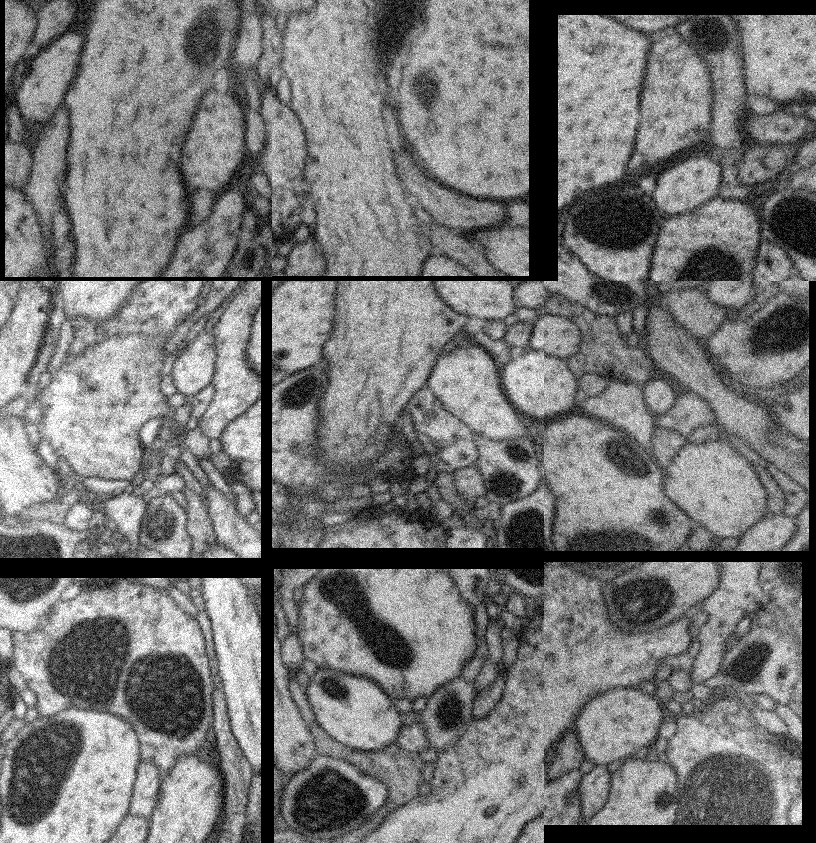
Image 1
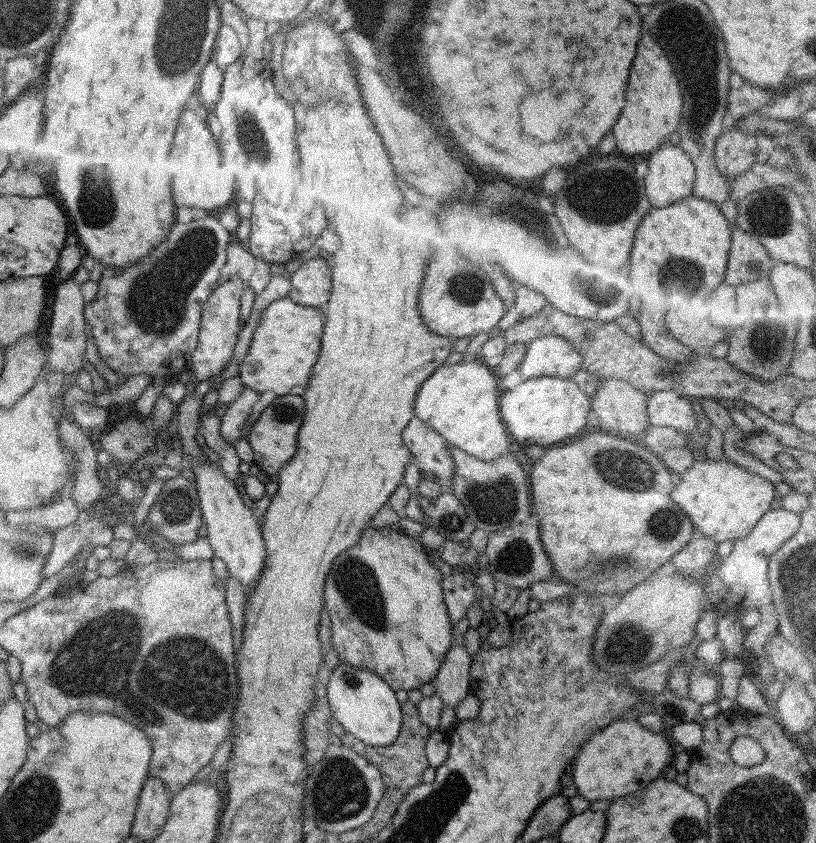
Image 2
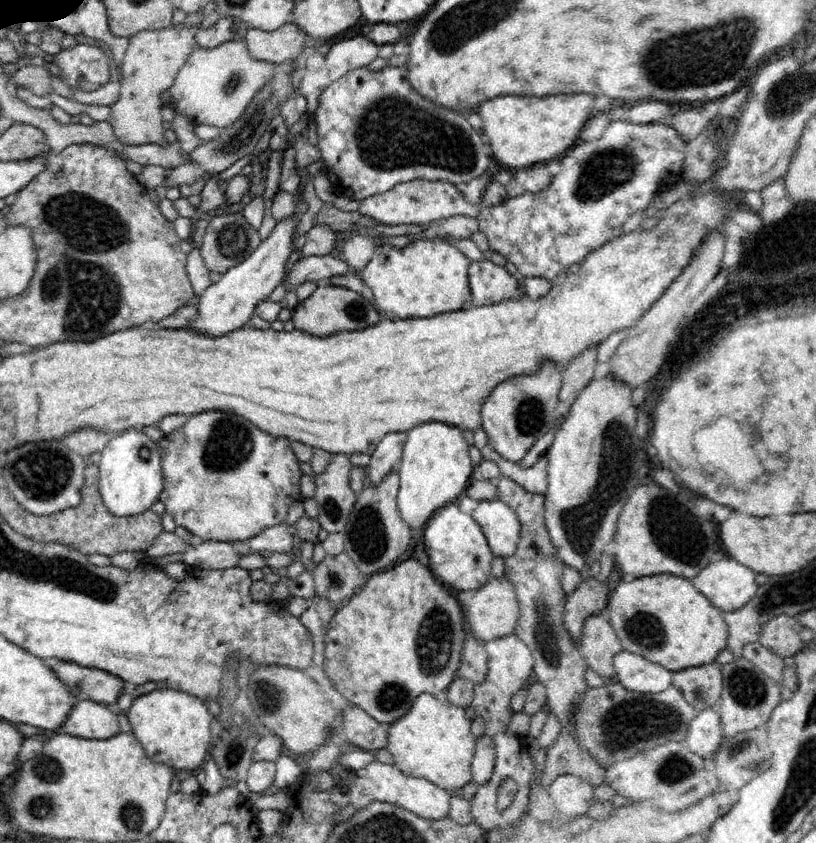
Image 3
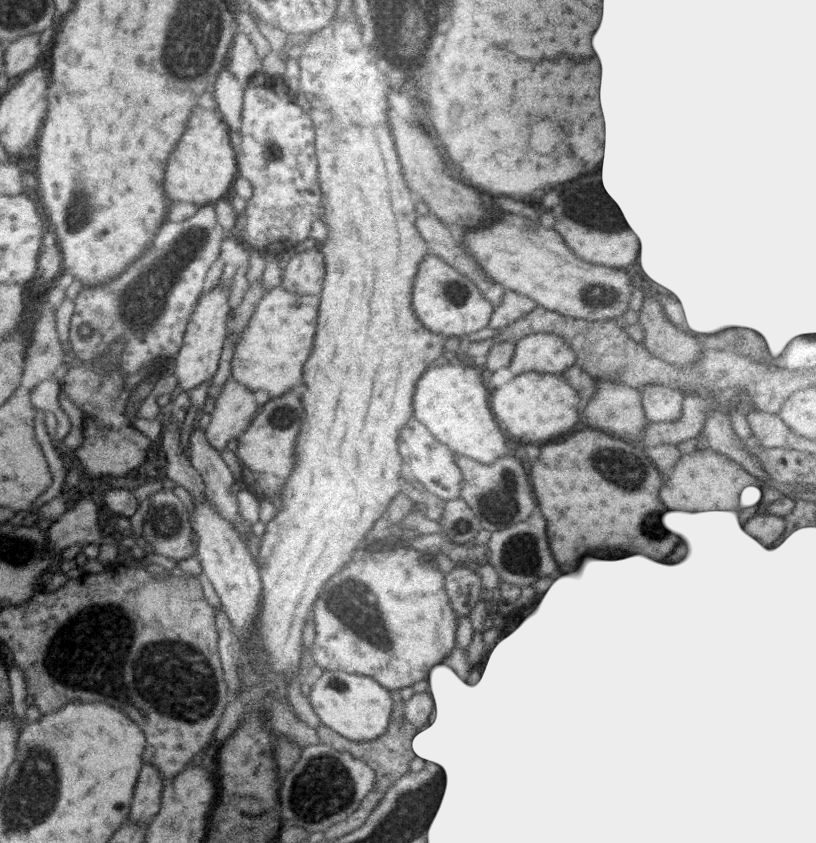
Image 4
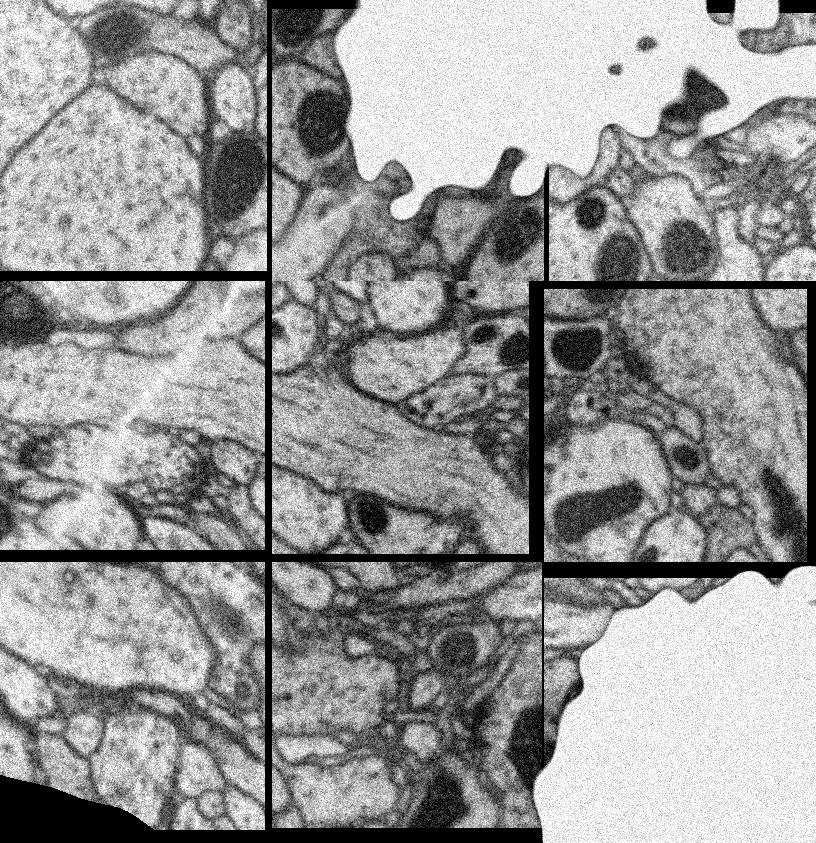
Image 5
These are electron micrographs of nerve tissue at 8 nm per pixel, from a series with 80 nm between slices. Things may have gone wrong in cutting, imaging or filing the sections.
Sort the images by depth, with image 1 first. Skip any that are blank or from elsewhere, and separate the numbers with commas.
1, 5, 4, 2, 3

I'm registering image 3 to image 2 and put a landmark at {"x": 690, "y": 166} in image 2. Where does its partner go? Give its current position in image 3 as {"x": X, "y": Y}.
{"x": 748, "y": 601}

